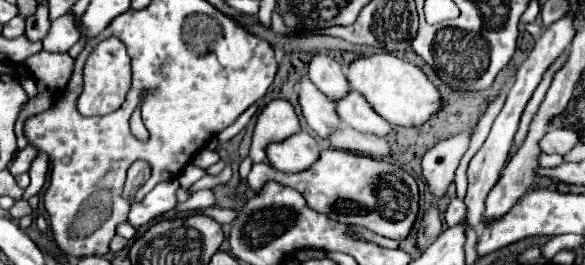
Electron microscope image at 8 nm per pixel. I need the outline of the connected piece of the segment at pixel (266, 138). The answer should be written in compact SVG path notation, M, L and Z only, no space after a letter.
M273 99L269 101L257 117L255 131L253 131L253 145L251 145L251 163L263 163L267 159L265 147L273 141L283 141L289 135L297 133L299 121L293 111L293 105L287 99Z

